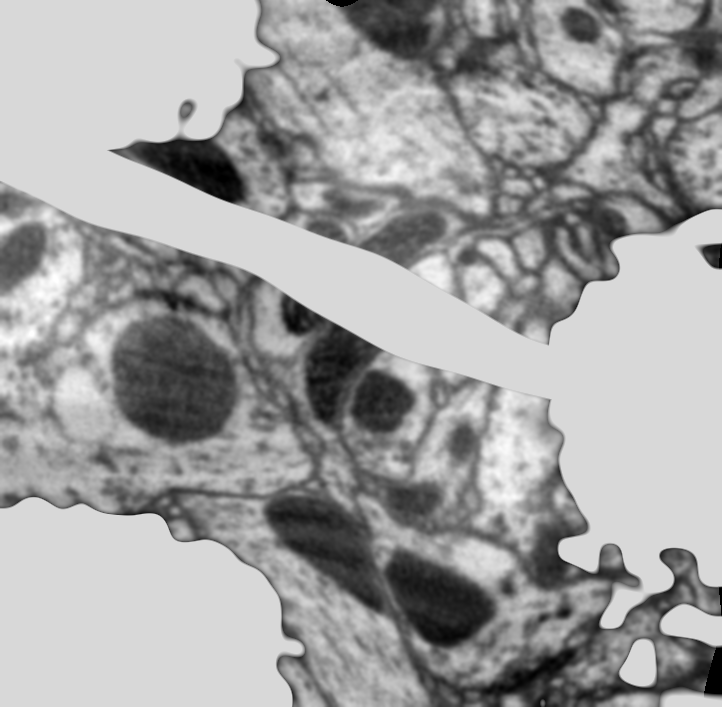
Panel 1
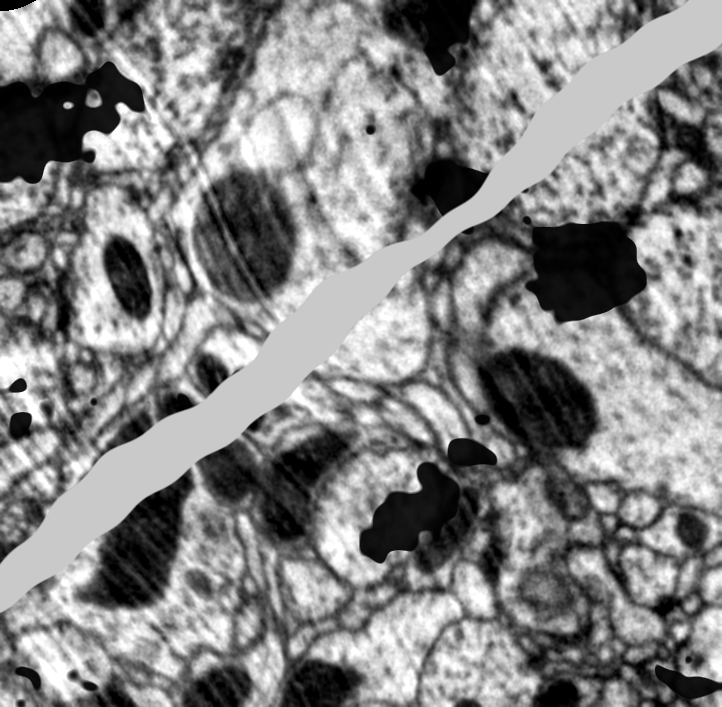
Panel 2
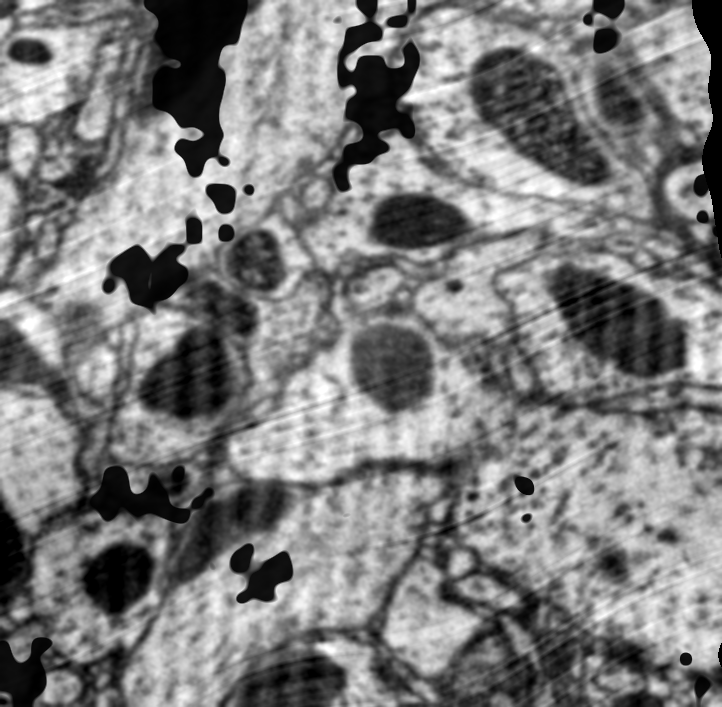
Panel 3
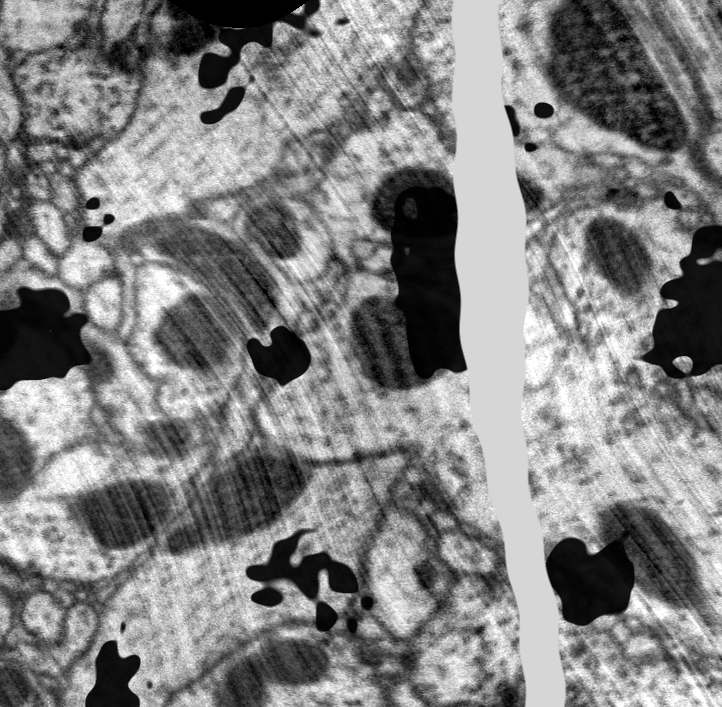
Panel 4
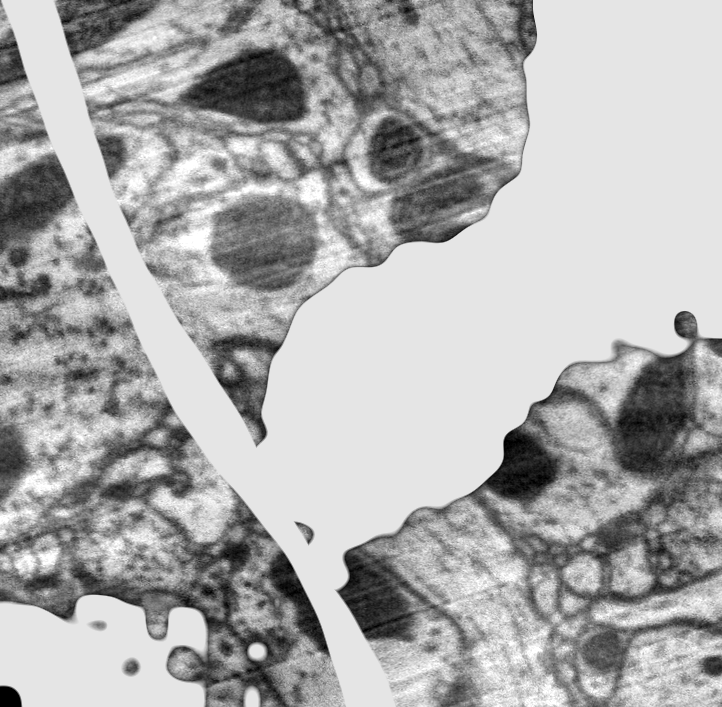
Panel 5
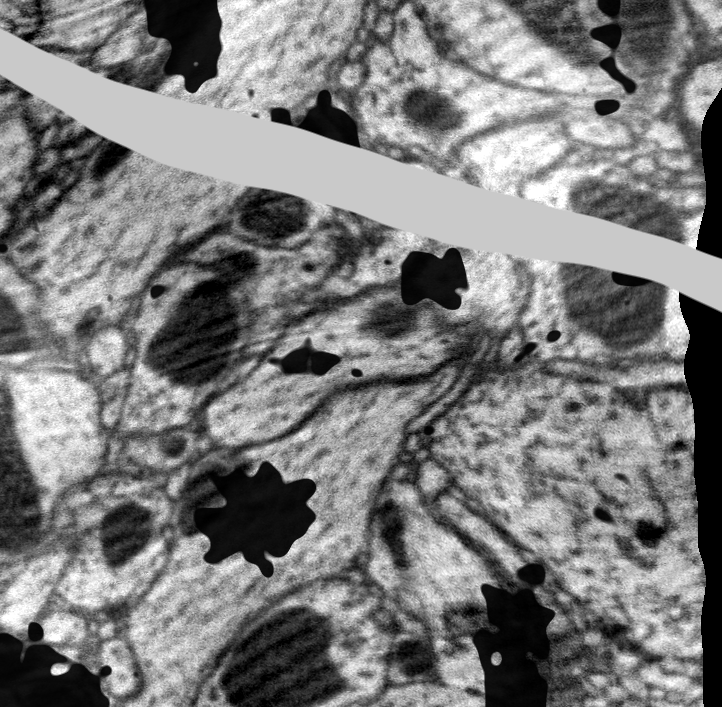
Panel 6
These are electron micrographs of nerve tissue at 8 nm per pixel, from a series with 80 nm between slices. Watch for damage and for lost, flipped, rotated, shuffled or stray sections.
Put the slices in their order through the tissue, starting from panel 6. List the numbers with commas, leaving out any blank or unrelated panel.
6, 3, 5, 4, 1, 2

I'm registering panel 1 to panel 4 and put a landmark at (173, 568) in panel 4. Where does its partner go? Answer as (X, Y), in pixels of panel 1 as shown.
(368, 621)

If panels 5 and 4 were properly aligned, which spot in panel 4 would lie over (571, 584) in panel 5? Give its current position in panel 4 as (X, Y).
(53, 629)

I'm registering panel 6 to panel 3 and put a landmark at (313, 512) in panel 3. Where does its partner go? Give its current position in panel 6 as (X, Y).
(284, 462)

